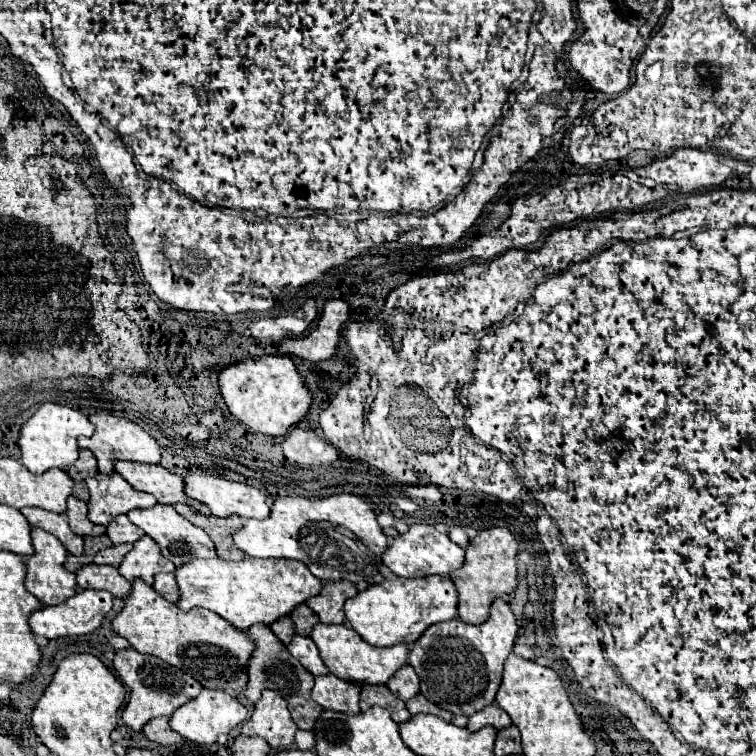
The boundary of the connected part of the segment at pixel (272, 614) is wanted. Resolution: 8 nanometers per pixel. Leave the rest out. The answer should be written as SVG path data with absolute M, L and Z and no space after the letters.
M246 556L240 562L228 562L222 558L212 560L192 560L174 572L180 590L180 600L176 606L180 610L190 610L194 606L208 608L222 618L226 618L234 628L246 630L252 624L272 624L280 616L292 612L294 606L302 604L306 598L314 596L322 588L306 564L298 560L268 560Z

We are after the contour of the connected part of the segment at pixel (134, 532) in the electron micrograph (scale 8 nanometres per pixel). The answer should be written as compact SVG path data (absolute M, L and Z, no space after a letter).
M124 514L116 516L116 520L112 520L112 524L106 526L106 536L110 538L112 544L120 544L120 542L136 542L140 536L144 536L144 532L140 532L140 528L136 528L136 524L132 524Z

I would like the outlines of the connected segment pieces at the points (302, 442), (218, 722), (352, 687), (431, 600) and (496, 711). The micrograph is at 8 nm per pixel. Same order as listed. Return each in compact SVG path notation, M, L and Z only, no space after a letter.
M292 426L292 430L282 440L282 452L288 460L310 466L310 464L330 464L340 454L338 450L320 436L318 430L306 430Z
M204 688L196 698L182 704L170 716L170 728L196 744L214 744L220 734L228 734L234 726L242 724L246 720L246 716L248 716L246 706L242 706L236 698L232 698L230 694L220 692L220 690Z
M334 674L318 676L312 688L312 700L326 710L358 714L358 694L360 686L348 680L338 680Z
M422 576L422 578L394 578L382 584L372 584L348 598L344 604L346 620L350 626L372 646L410 644L436 622L456 618L456 588L448 576Z
M492 704L490 708L482 708L482 712L472 714L472 718L468 718L468 726L466 728L472 730L472 732L476 732L476 730L480 730L484 726L494 726L494 728L500 730L500 728L506 728L510 724L512 724L510 716L500 706Z

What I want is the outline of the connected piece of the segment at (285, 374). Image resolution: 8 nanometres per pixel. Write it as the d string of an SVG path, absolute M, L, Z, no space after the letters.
M258 356L226 364L218 374L218 386L228 410L250 430L268 436L284 436L292 424L306 416L312 402L290 356Z

